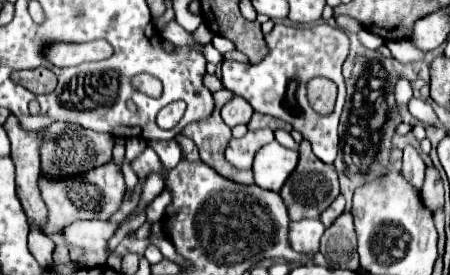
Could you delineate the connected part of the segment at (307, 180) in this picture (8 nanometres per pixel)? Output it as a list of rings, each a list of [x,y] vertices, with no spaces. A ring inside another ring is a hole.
[[[308,140],[300,142],[300,160],[296,170],[292,172],[292,176],[288,178],[288,182],[282,186],[280,196],[288,208],[288,216],[290,220],[302,220],[302,218],[318,218],[340,194],[338,188],[338,176],[336,176],[336,168],[334,164],[324,164],[322,160],[318,160],[310,148]]]

